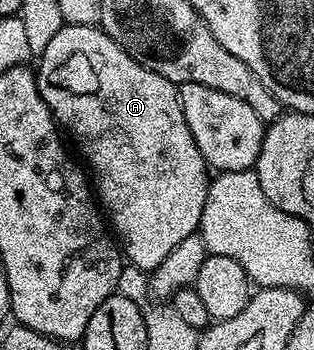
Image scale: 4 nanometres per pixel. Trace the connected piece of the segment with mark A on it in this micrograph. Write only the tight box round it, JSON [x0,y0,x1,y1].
[37,24,209,272]

